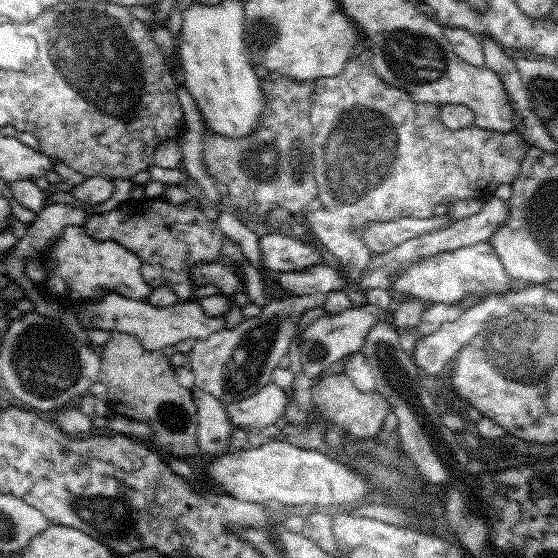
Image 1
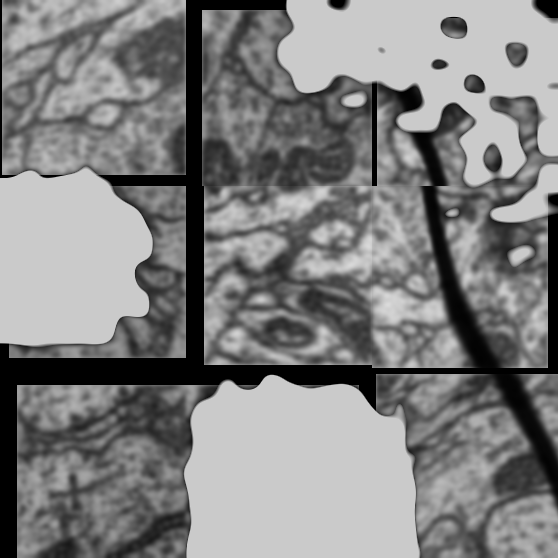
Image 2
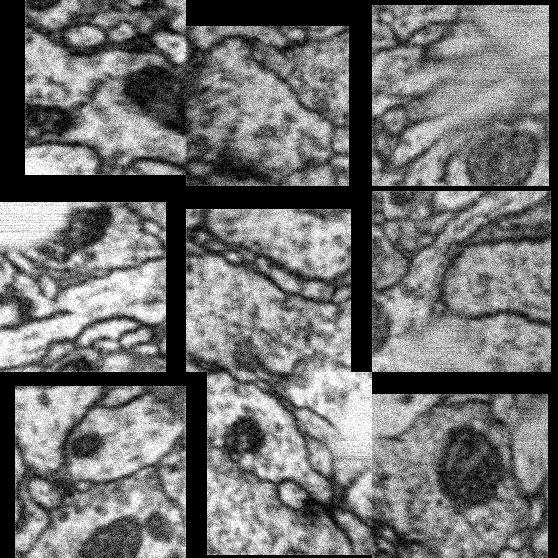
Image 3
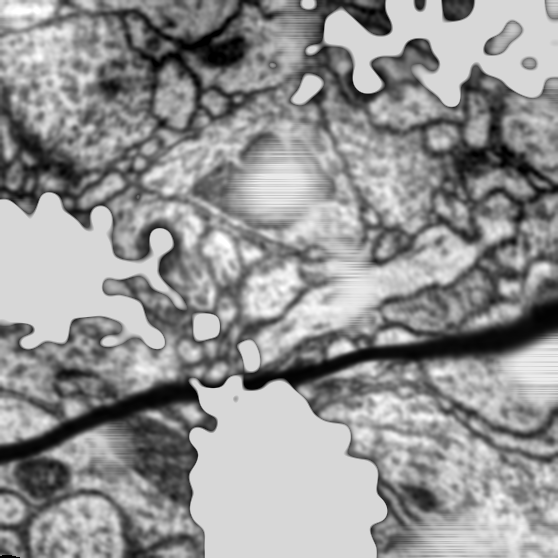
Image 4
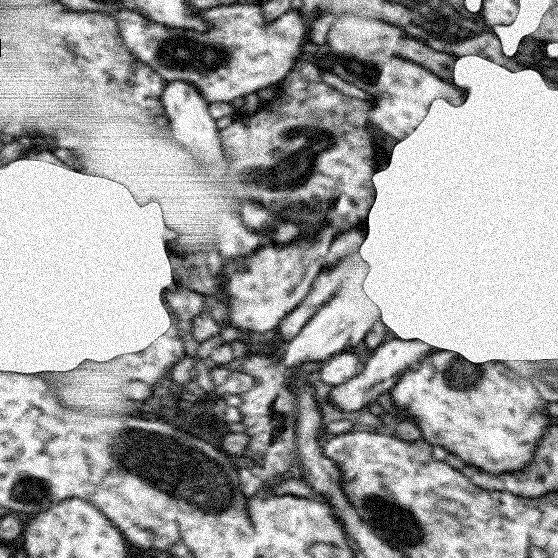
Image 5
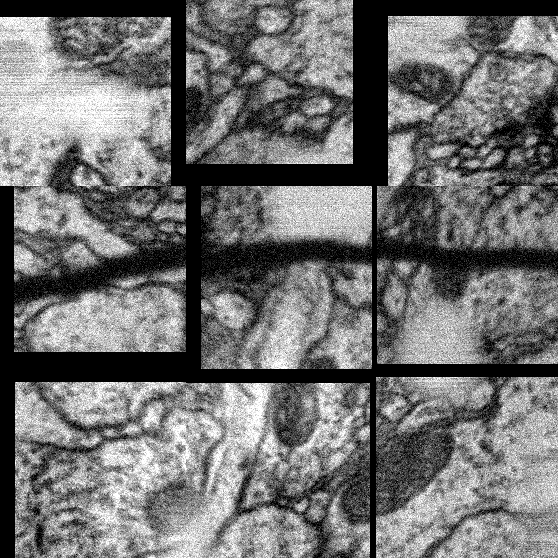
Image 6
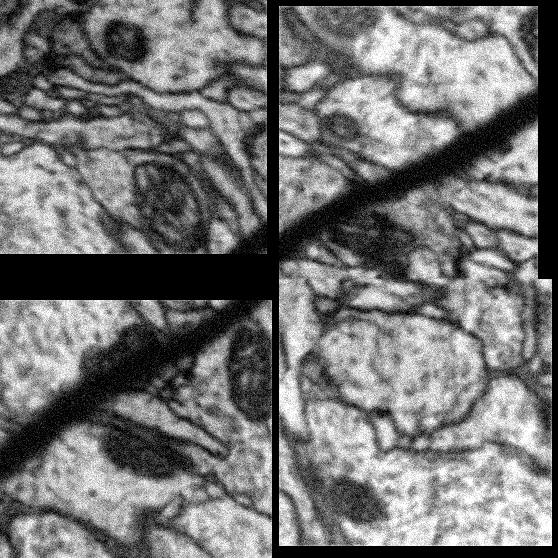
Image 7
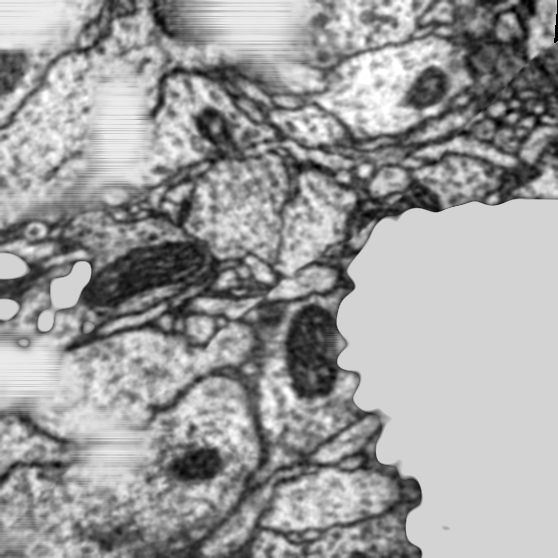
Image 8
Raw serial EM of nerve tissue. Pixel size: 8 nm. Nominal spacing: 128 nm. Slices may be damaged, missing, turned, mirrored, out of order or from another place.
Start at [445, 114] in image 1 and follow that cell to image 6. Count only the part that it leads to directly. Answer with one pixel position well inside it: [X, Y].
[88, 182]

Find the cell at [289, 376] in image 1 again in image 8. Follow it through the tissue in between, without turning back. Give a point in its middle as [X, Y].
[200, 329]

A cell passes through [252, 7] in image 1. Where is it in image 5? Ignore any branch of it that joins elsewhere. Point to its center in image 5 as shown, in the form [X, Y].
[236, 59]

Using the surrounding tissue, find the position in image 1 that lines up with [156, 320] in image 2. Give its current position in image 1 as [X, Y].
[413, 348]

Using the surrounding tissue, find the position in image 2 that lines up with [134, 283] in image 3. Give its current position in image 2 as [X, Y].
[252, 245]

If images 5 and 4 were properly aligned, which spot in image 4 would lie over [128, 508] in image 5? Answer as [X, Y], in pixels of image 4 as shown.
[130, 507]

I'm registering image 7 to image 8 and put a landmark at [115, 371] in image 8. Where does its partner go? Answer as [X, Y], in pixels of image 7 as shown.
[382, 347]

